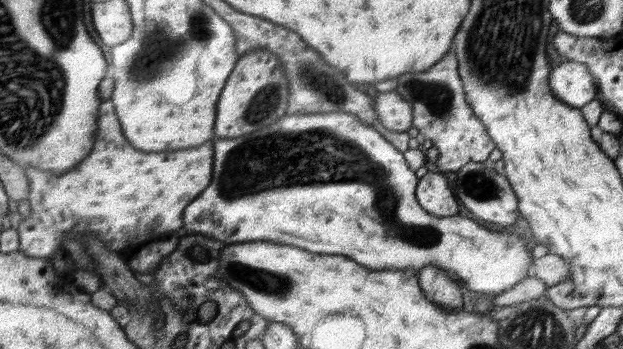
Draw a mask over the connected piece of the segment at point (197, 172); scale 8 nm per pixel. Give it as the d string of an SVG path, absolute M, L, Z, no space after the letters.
M108 99L107 101L103 101L98 108L97 111L97 126L96 126L96 135L95 135L95 140L93 143L93 148L91 149L91 152L81 160L81 164L76 164L75 168L71 168L69 172L65 172L65 174L61 174L61 176L55 176L53 172L47 172L47 170L39 170L39 168L29 168L25 166L25 174L27 175L27 178L29 178L29 192L27 193L27 198L26 200L29 201L30 204L30 209L31 213L28 216L22 216L22 219L19 222L18 226L18 233L19 233L19 248L18 250L21 251L25 256L29 256L31 258L43 258L43 259L48 259L51 260L51 258L54 258L56 255L56 252L59 252L60 250L63 249L65 250L63 246L63 240L67 238L67 234L95 234L103 244L105 244L105 248L108 248L109 250L115 251L115 253L119 254L120 251L127 250L127 248L134 249L135 247L141 246L141 244L149 244L149 242L157 242L157 240L161 240L163 236L165 237L166 235L170 234L176 234L179 233L181 234L183 232L183 221L182 221L182 216L183 216L183 211L184 208L190 203L193 202L201 194L202 190L205 190L207 188L207 185L211 182L212 179L212 172L213 172L213 147L214 147L214 142L215 139L209 140L209 144L205 144L205 146L201 146L201 148L191 148L191 150L185 150L185 148L182 148L181 150L167 150L163 152L139 152L139 150L135 150L134 146L131 146L130 144L127 144L127 139L123 136L123 132L121 132L121 126L119 126L119 120L117 120L117 115L115 114L114 111L114 104L111 104L111 101Z

